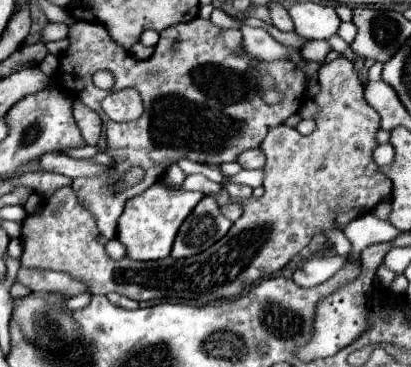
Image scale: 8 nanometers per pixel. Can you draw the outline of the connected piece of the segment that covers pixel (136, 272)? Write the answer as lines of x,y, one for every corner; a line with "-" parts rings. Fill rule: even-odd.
337,58
333,62
325,62
319,68
319,84
321,92
315,98
321,114
316,119
313,134
301,136
293,128
271,128
259,150
265,154
265,178
263,188
265,196
261,200
241,202
245,212
233,223
231,230
215,242
215,246
207,248
203,254
175,260
171,256
159,262
139,262
139,260
113,260
105,252
105,244
99,240
99,230
95,224
95,216
81,206
77,192
67,186
55,190
49,198
41,202
41,210
37,214
27,214
21,230
21,266
25,268
43,268
43,270
59,270
69,274
71,278
83,282
89,294
109,294
117,292
137,302
145,300
193,300
197,304
207,304
219,298
235,298
249,284
257,282
263,276
271,276
285,268
309,242
315,234
325,230
343,230
351,220
371,212
377,204
391,196
391,180
379,174
375,162
371,160
373,150
377,148
375,132
379,130
379,114
375,108
367,104
363,98
363,84
359,74
347,58

